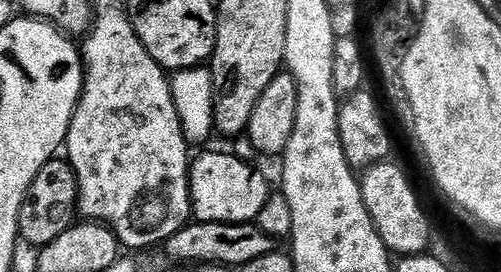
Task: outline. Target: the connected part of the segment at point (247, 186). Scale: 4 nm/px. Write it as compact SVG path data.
M206 152L203 156L195 155L193 157L191 166L190 166L190 201L194 207L192 216L195 221L201 223L222 223L222 224L249 224L251 222L257 221L261 212L265 208L265 204L268 203L272 195L272 189L270 189L270 184L261 176L258 172L253 172L244 161L241 160L238 156L229 156L226 152Z

